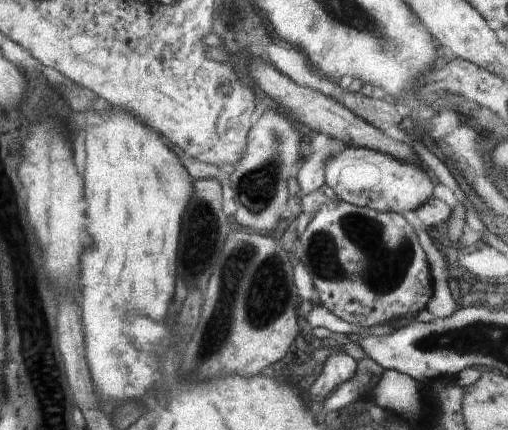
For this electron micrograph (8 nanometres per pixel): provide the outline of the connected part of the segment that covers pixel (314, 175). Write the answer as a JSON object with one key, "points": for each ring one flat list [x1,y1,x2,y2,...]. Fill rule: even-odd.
{"points":[[329,136,325,141,325,146,306,159,296,177,299,187,301,187,298,194,301,199,326,183,325,168,327,163,345,148,346,145,341,140]]}

